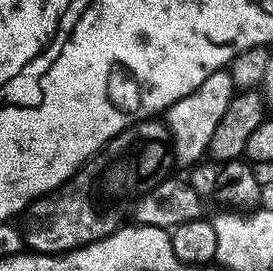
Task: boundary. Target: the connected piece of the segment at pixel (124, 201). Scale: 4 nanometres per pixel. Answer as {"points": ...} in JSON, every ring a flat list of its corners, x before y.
{"points":[[147,120,129,126,65,184,22,211,20,229,25,249,36,254,66,254,116,232,127,221,134,203,167,178,170,166,172,147,165,121]]}

